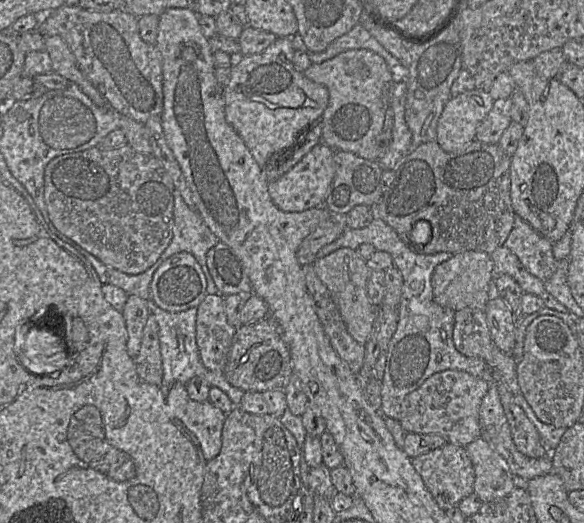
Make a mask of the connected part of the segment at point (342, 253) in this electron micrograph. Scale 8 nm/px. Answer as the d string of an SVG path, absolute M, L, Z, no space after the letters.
M343 247L321 259L316 259L313 268L319 279L329 290L348 333L355 341L365 345L378 310L371 303L367 294L367 284L372 270L367 266L366 260L359 255L357 250Z

